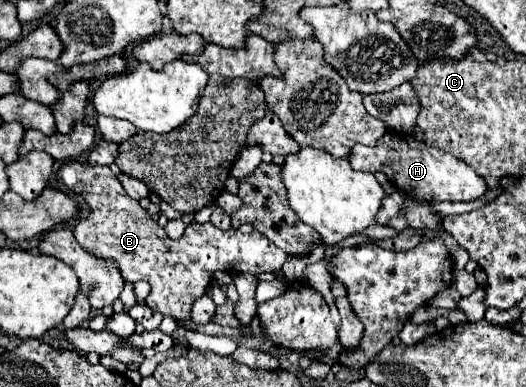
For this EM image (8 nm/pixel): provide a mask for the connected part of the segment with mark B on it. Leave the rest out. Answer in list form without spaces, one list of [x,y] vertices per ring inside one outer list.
[[[70,161],[58,169],[56,177],[62,179],[62,183],[80,195],[90,207],[90,215],[78,221],[74,227],[76,241],[90,255],[114,261],[124,281],[148,281],[150,295],[146,297],[146,305],[162,315],[188,319],[192,303],[200,297],[200,293],[206,293],[214,271],[258,275],[276,271],[290,259],[286,251],[264,239],[264,235],[258,231],[252,235],[244,235],[238,229],[222,231],[210,221],[192,221],[180,239],[170,239],[166,231],[152,219],[152,215],[124,191],[118,177],[112,175],[108,167]]]

